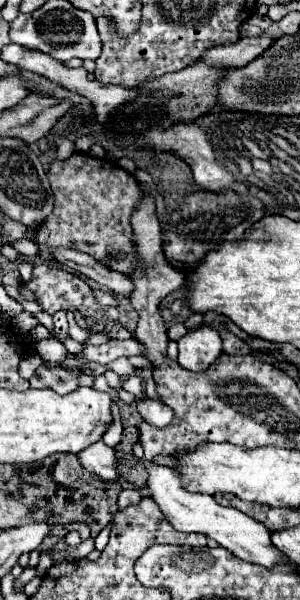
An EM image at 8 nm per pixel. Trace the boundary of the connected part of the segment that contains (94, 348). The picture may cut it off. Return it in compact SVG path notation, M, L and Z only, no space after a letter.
M112 339L104 345L88 345L88 343L82 343L82 351L76 353L74 357L80 361L80 363L90 363L90 361L96 361L96 363L112 363L114 359L118 357L130 357L130 355L144 355L144 345L138 341L138 339L126 339L126 341L118 341L118 339Z

